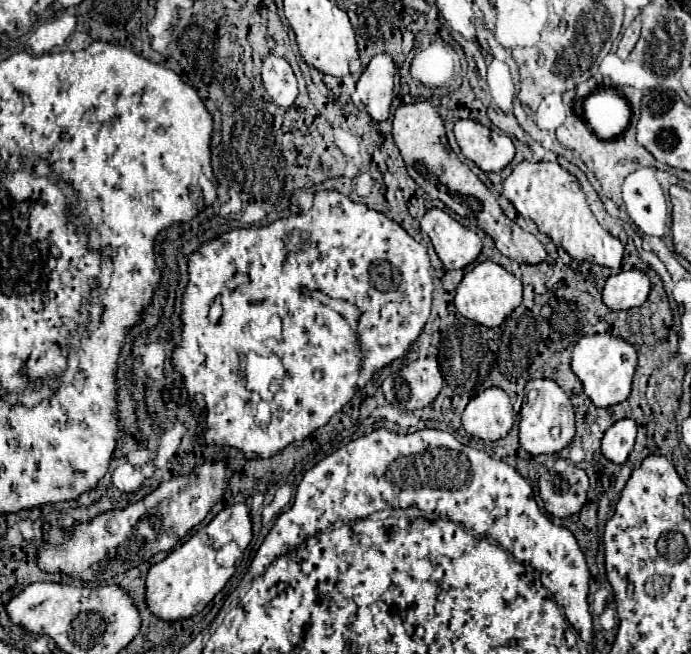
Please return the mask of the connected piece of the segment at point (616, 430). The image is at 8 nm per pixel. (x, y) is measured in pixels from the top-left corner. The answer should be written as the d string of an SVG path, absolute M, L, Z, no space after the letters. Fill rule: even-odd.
M621 419L613 423L601 439L603 455L613 463L625 463L627 455L633 449L635 433L637 433L637 425L633 419Z

